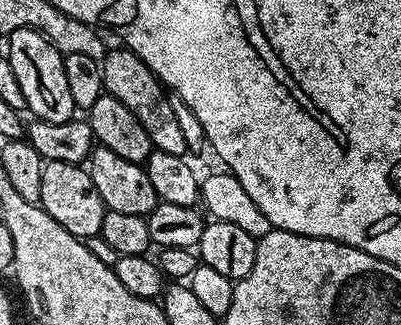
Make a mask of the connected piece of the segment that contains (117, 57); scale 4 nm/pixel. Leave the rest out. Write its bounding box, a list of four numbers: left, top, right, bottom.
[101,46,189,157]

